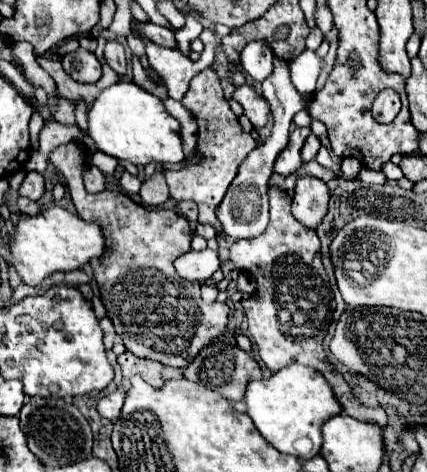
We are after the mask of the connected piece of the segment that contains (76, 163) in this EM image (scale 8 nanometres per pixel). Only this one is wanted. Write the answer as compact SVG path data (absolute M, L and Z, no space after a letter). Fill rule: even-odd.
M76 142L52 150L50 162L64 174L78 216L102 228L106 250L104 256L92 260L90 266L94 270L94 280L100 288L108 318L132 354L156 360L164 366L186 368L198 356L200 348L206 348L216 340L236 344L236 334L228 330L230 306L220 302L206 304L200 298L200 284L180 278L174 270L172 262L190 250L194 236L184 216L176 210L144 208L130 200L124 192L110 190L88 194L82 184L86 156ZM160 306L168 306L168 312L176 306L176 322L170 318L160 320Z

